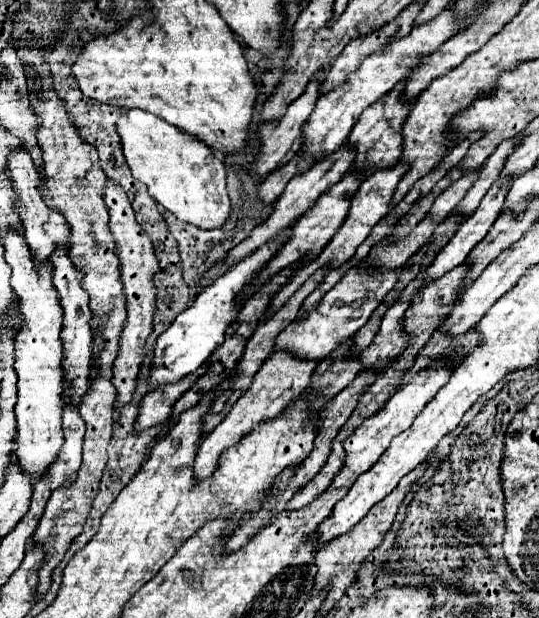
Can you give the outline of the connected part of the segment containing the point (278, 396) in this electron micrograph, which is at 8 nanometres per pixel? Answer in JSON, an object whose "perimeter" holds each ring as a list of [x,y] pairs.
{"perimeter":[[[272,353],[270,359],[262,365],[262,369],[254,375],[250,389],[234,403],[234,407],[226,415],[226,419],[212,433],[208,433],[208,437],[202,441],[196,463],[194,463],[196,477],[198,479],[210,477],[214,473],[220,453],[224,449],[236,445],[240,441],[240,437],[250,433],[250,429],[256,423],[280,415],[290,405],[290,401],[298,399],[300,393],[310,387],[310,377],[316,367],[318,367],[318,361],[298,361],[298,357],[290,357],[290,353]]]}

